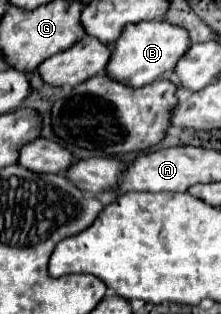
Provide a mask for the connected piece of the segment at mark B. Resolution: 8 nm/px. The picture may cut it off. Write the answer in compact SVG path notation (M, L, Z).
M166 20L138 22L138 24L128 24L124 36L120 36L120 40L116 40L116 44L110 48L112 48L112 60L106 70L108 76L132 88L140 88L142 84L150 84L164 72L172 72L176 68L178 60L186 56L190 48L190 34L186 28L168 24Z

